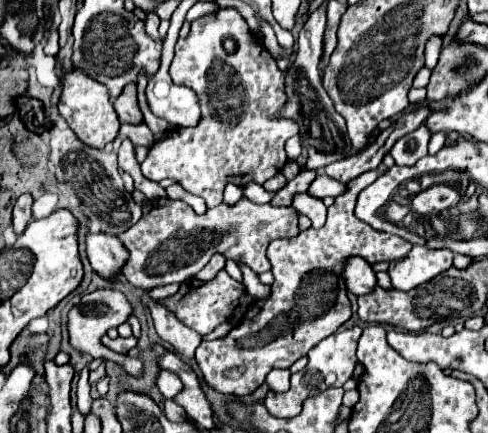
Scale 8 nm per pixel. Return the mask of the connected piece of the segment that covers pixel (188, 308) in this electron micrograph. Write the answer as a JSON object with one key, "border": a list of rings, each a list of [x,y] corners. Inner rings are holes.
{"border":[[[221,269],[217,273],[217,277],[211,279],[209,283],[201,283],[199,279],[185,281],[175,295],[171,295],[167,299],[161,299],[161,303],[165,303],[165,307],[169,307],[169,311],[173,311],[173,315],[177,315],[177,319],[181,323],[185,323],[189,329],[197,331],[199,335],[209,335],[221,323],[231,319],[231,315],[237,309],[243,293],[245,293],[243,283],[235,281],[233,277],[229,277],[229,273],[225,269]],[[181,289],[185,289],[185,291],[181,291]]]}

